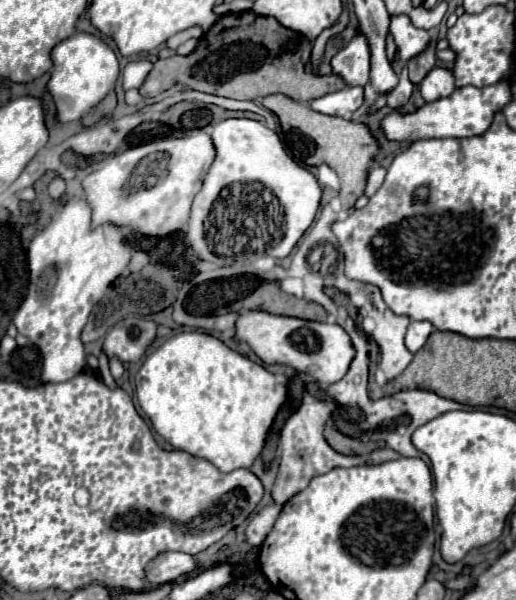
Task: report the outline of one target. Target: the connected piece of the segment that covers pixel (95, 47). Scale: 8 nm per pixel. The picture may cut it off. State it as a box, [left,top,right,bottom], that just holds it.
[49,32,119,122]

